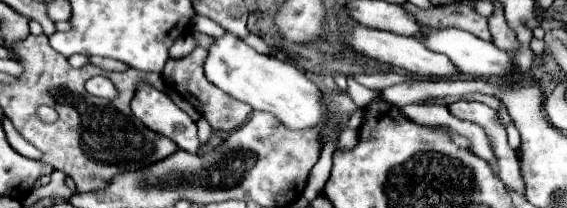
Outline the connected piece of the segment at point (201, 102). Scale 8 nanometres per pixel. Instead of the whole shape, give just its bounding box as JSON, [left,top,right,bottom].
[162,48,252,132]

